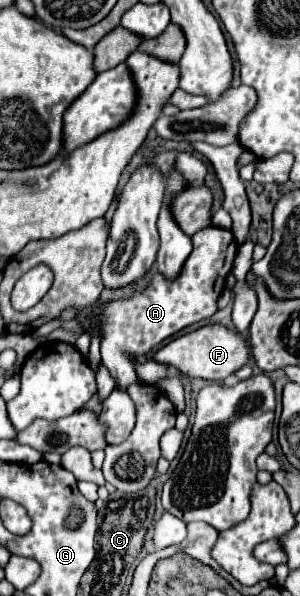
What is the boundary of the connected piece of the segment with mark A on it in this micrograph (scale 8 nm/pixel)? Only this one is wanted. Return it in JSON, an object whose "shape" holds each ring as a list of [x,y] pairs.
{"shape":[[[208,226],[192,236],[192,244],[194,250],[174,280],[168,280],[156,272],[144,290],[134,292],[126,300],[112,300],[102,304],[98,310],[86,316],[84,324],[80,324],[84,332],[90,328],[96,328],[100,332],[102,364],[110,370],[118,386],[124,390],[130,384],[138,382],[134,370],[134,360],[138,354],[148,354],[168,336],[194,322],[208,320],[218,310],[216,302],[226,288],[226,276],[232,272],[236,258],[236,238],[230,230]]]}

